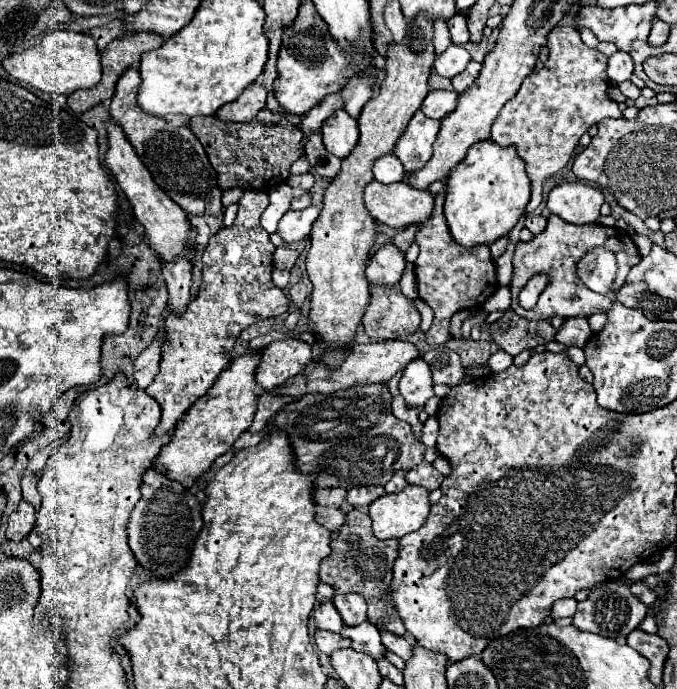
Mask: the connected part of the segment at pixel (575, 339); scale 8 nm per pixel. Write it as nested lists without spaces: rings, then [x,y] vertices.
[[[569,317],[565,319],[563,327],[559,329],[559,335],[555,337],[559,343],[563,343],[565,347],[583,347],[589,337],[591,337],[591,329],[585,317]]]

